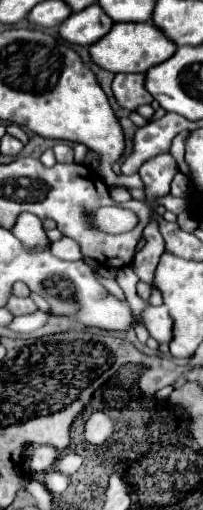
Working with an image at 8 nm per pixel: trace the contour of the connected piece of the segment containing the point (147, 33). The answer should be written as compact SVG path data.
M114 23L106 37L88 47L92 61L112 73L144 73L148 67L166 61L174 51L176 45L172 45L152 23Z

